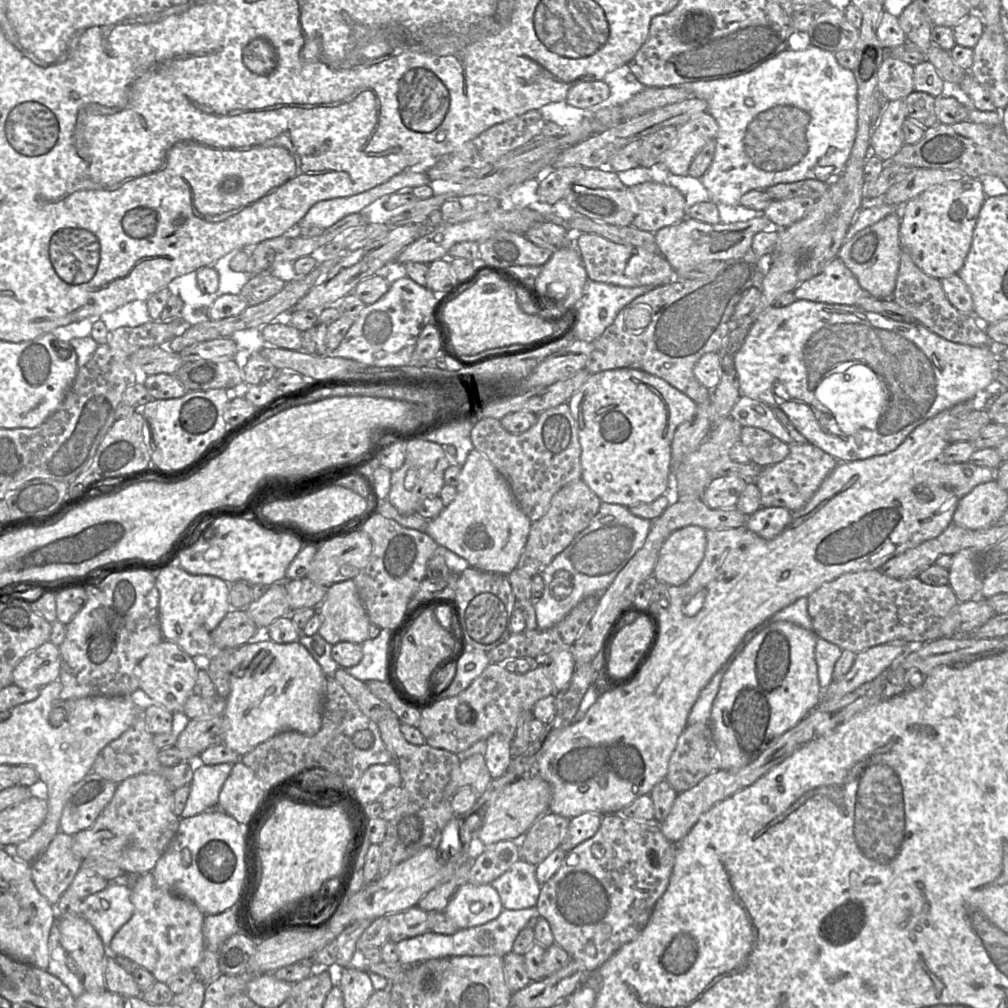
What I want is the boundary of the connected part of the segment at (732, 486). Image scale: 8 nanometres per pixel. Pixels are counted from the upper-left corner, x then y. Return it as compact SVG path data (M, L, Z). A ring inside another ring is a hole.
M727 475L714 478L707 486L703 494L703 500L712 509L736 508L738 498L746 487L748 481L753 480L746 480L737 475Z

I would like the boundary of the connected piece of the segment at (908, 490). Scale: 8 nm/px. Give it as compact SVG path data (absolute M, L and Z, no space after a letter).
M985 390L980 391L972 399L958 403L917 426L899 447L892 452L863 460L838 463L806 505L792 512L790 524L771 540L765 540L745 527L706 530L706 550L697 570L683 585L668 586L667 588L666 606L658 614L660 620L659 640L651 658L644 665L639 676L632 683L624 687L615 690L610 689L601 694L588 709L584 718L573 722L563 729L537 761L534 773L548 782L552 790L552 798L548 811L569 819L585 812L598 815L619 814L623 808L640 796L649 795L657 783L666 780L670 757L677 745L679 736L687 726L688 715L700 691L728 660L749 630L766 621L799 598L808 597L825 582L830 582L846 573L879 569L894 556L940 535L952 522L954 512L960 500L975 486L996 479L996 470L989 467L976 466L970 462L953 464L942 462L942 453L949 445L948 430L951 425L972 411L987 409L993 399L991 394Z

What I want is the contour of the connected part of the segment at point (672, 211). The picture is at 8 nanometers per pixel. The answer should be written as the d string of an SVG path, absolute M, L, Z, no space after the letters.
M643 182L629 191L634 198L631 226L639 230L655 233L686 218L686 199L670 184Z

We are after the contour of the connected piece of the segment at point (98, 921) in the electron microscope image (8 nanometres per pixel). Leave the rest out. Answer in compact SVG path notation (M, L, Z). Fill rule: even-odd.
M121 881L109 883L105 889L84 898L81 904L81 915L95 928L107 949L133 911L131 887Z

